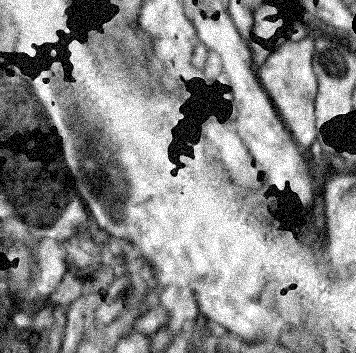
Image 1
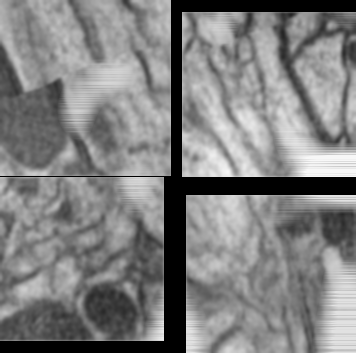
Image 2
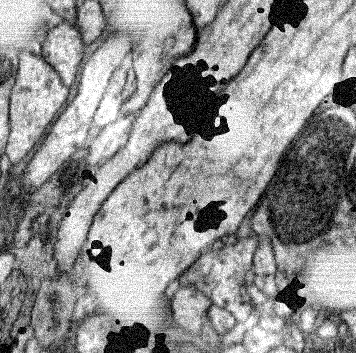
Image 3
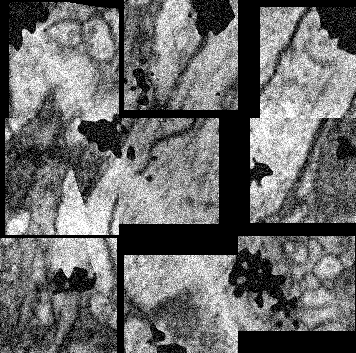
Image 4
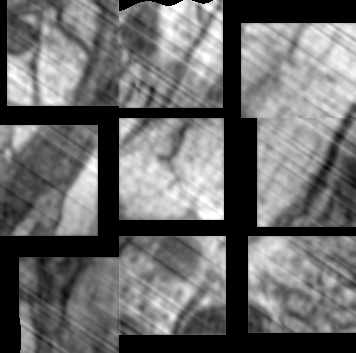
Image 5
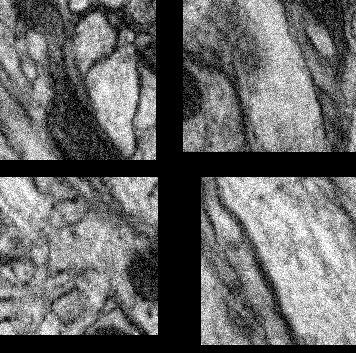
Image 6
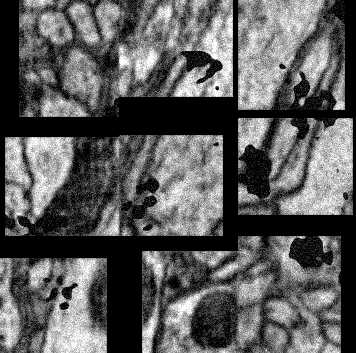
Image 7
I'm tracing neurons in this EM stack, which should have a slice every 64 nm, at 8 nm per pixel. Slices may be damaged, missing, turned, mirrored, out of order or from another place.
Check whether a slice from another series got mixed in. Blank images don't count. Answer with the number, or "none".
none

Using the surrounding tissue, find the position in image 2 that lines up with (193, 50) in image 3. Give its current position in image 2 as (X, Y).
(124, 0)

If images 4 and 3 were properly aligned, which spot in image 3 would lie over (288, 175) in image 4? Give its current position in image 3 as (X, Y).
(252, 189)

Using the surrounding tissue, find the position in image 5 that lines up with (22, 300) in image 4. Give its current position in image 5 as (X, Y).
(65, 330)

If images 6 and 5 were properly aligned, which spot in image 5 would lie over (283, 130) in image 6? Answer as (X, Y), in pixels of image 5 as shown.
(101, 329)

